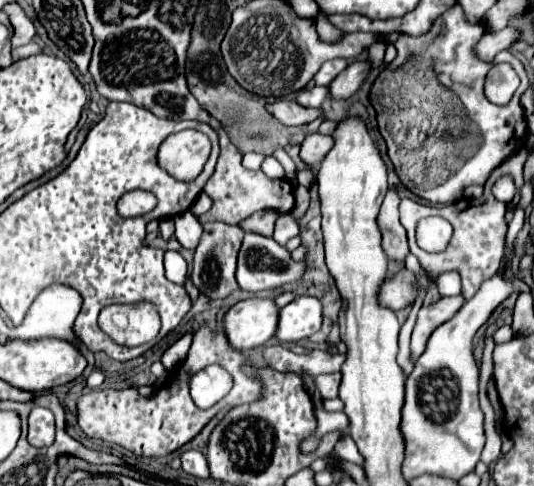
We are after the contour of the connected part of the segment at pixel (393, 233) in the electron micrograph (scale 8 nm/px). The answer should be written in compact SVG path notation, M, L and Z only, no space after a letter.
M389 189L381 205L381 211L377 215L377 225L383 235L383 251L387 259L395 263L405 263L409 255L409 247L407 247L405 229L399 221L399 201L401 201L399 195L393 189Z

